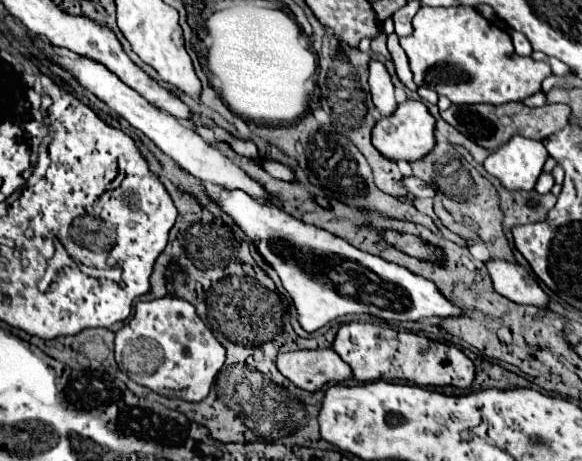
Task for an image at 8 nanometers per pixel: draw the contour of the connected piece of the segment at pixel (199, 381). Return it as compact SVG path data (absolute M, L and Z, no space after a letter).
M176 295L152 301L138 301L134 317L124 323L114 341L116 363L132 381L160 393L184 401L202 401L216 373L224 365L226 349L198 317L196 307Z

